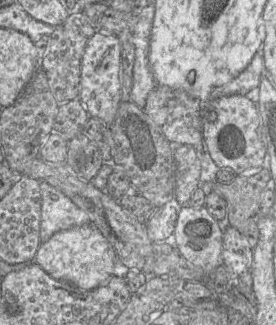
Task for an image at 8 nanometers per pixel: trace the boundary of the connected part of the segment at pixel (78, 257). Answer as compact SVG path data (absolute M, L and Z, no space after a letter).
M90 223L55 233L41 243L34 262L57 280L70 283L81 290L91 290L113 274L117 255L106 237Z

